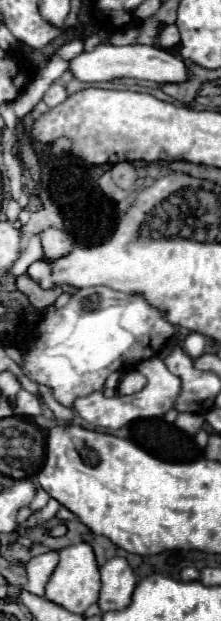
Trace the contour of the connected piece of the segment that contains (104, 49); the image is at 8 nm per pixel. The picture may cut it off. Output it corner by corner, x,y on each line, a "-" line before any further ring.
100,44
92,52
82,52
74,60
70,60
70,72
82,82
104,82
116,78
138,78
138,80
152,80
152,82
186,82
188,68
180,56
170,50
162,50
156,46
146,44
132,44
132,46
112,46

